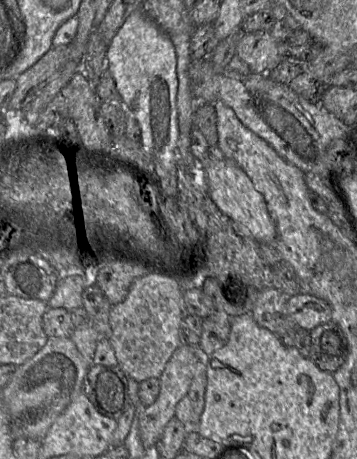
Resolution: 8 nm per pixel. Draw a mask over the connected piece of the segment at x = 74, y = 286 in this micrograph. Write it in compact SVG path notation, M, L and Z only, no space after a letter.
M86 276L59 278L55 291L47 302L49 308L64 308L69 312L82 307L82 292L91 280Z

